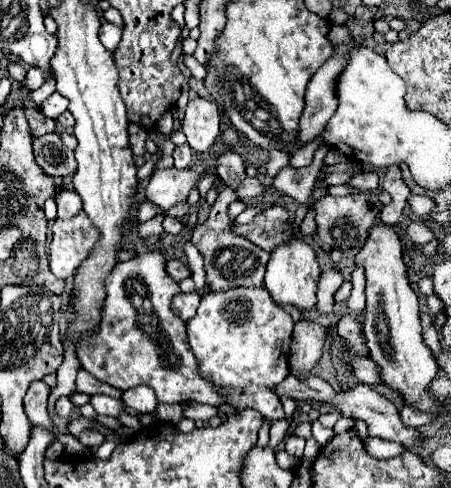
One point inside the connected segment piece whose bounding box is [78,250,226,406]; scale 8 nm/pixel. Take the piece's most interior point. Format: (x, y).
(141, 341)

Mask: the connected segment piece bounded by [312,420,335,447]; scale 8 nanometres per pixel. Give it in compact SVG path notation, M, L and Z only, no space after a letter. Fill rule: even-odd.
M318 420L312 422L312 434L322 447L324 447L335 436L332 429L324 428Z

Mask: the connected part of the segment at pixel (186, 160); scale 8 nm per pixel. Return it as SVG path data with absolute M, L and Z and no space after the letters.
M182 144L174 150L174 166L176 168L188 168L192 162L192 150L188 144Z

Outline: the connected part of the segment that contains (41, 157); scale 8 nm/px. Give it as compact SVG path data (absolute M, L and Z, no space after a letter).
M46 134L34 138L34 156L38 166L54 178L66 178L74 174L78 166L74 158L74 150L64 146L58 134Z

